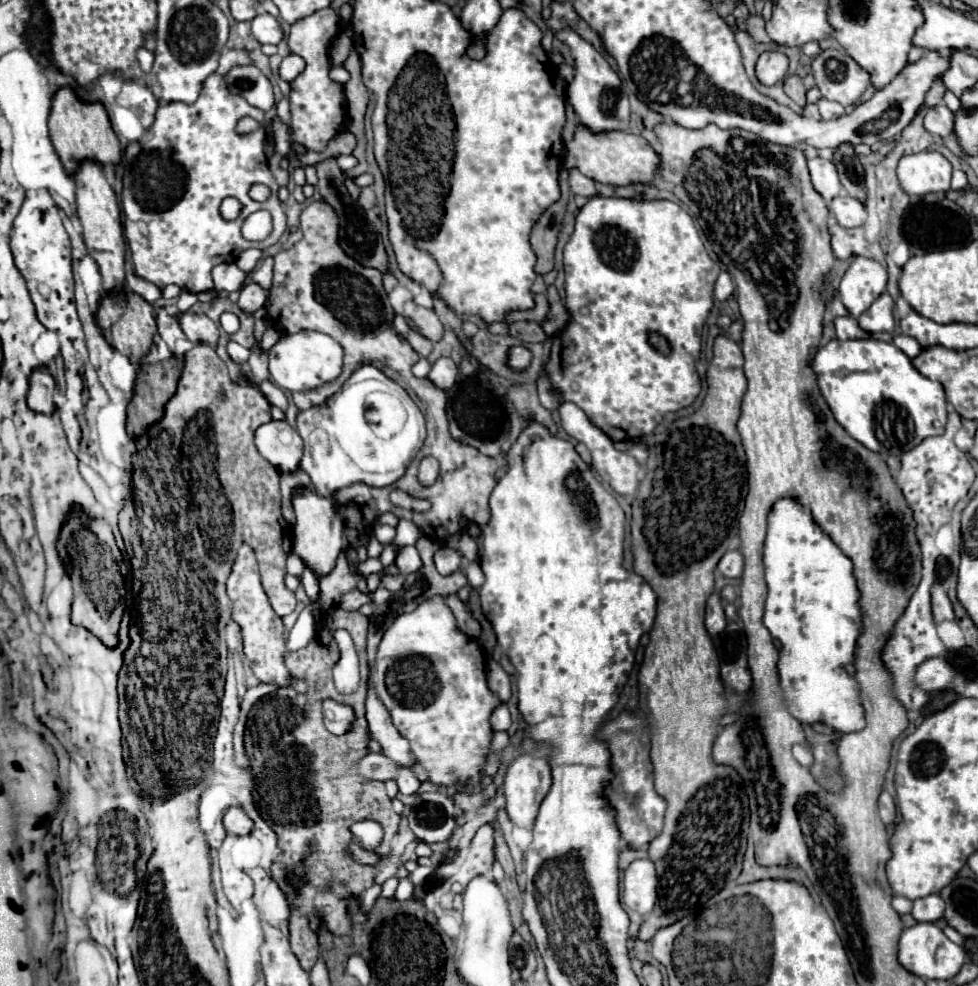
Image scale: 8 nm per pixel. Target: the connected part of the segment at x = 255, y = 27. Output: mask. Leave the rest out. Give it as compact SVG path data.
M260 13L252 19L252 35L260 41L260 43L272 43L278 45L282 41L282 29L276 17L268 15L268 13Z

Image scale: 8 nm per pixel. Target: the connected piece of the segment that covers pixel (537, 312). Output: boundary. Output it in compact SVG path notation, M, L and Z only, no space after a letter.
M536 293L534 295L534 301L536 301L536 307L530 309L530 311L520 311L520 313L510 313L508 315L508 323L516 321L516 319L524 319L524 321L538 321L538 323L544 323L548 319L548 299L546 295L542 293Z

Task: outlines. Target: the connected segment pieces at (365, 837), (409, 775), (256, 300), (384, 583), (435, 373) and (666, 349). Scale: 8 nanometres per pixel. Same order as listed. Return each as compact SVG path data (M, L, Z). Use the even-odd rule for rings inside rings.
M374 821L354 823L354 825L352 825L352 833L354 833L354 839L356 839L362 847L366 847L366 849L370 849L370 851L374 851L374 849L378 847L378 843L382 841L382 827L380 827L378 823L374 823Z
M404 767L400 769L400 775L398 775L396 783L398 783L400 791L402 791L402 793L406 793L406 795L416 793L416 791L418 791L418 787L420 787L420 781L414 777L412 769L404 769Z
M244 285L240 289L240 299L238 299L238 307L244 311L244 313L256 313L264 301L266 301L268 293L260 287L260 285Z
M384 575L382 581L380 581L380 587L394 593L394 591L400 591L402 583L404 583L404 575Z
M438 357L436 363L432 363L428 379L440 389L450 389L456 383L456 375L458 375L456 363L450 357Z
M650 333L648 335L648 343L652 343L652 347L658 351L658 353L662 353L662 355L668 355L670 353L670 343L664 339L664 335L660 335L660 333Z

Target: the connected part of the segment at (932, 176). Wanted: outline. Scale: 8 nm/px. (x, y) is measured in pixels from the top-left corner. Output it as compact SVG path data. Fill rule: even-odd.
M936 151L904 155L896 167L898 183L908 195L928 195L950 189L952 165Z

